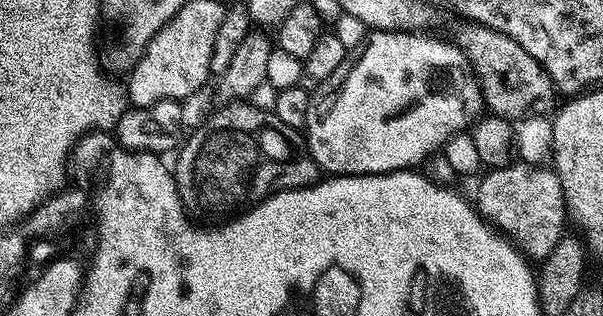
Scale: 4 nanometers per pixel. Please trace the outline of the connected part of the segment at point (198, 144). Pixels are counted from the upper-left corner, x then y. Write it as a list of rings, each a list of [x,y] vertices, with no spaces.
[[[229,104],[219,109],[193,135],[190,133],[184,139],[176,155],[177,167],[171,170],[177,182],[177,194],[190,219],[232,219],[246,208],[268,198],[278,185],[276,182],[281,174],[289,174],[287,186],[291,190],[311,186],[318,181],[319,171],[309,154],[309,147],[298,145],[297,154],[293,154],[295,131],[283,124],[283,120],[279,120],[272,110]]]

